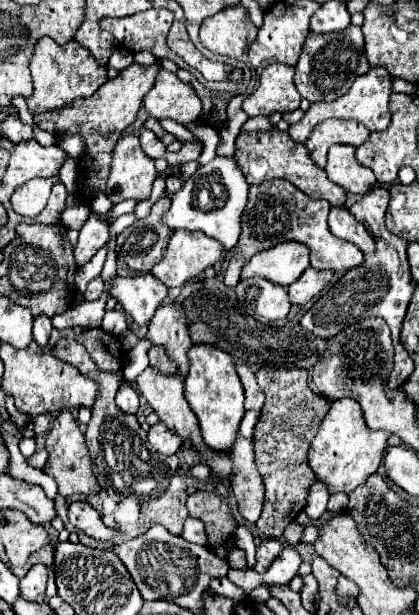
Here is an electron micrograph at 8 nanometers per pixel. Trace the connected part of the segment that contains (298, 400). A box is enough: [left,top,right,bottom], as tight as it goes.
[253,367,329,539]

